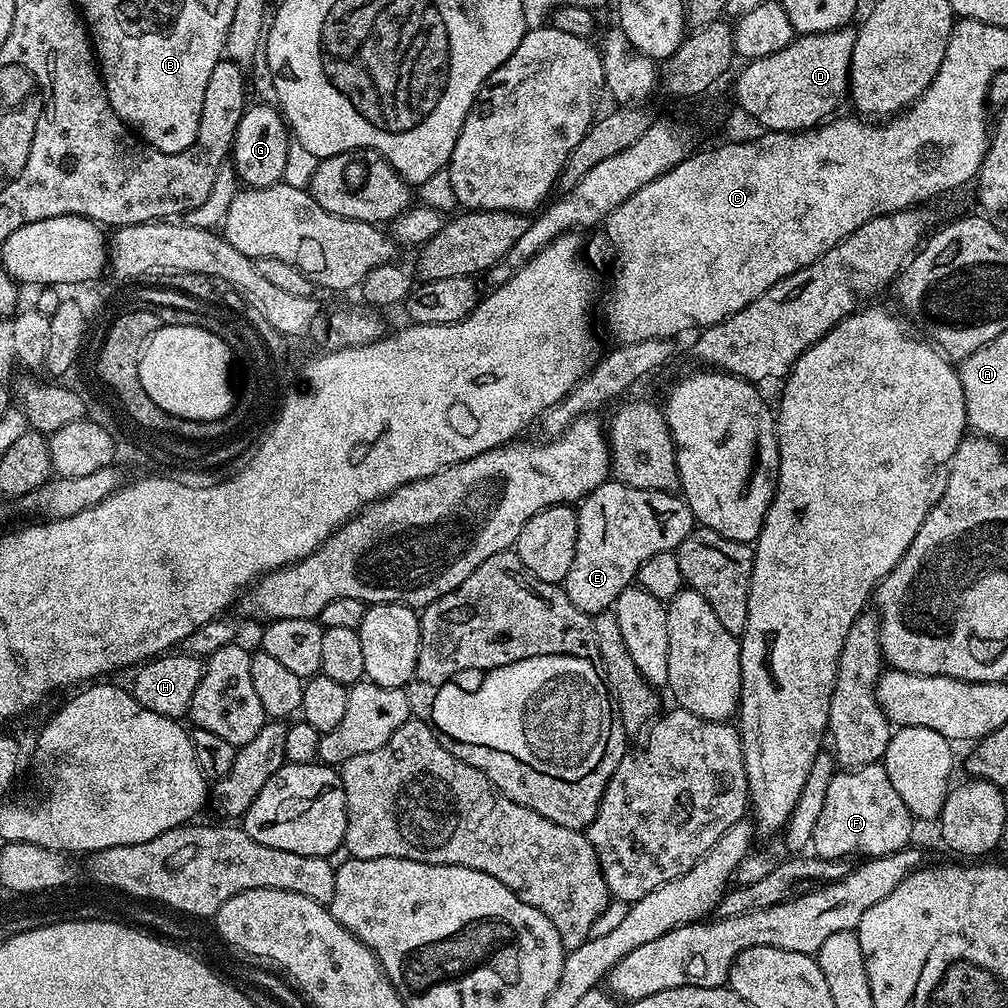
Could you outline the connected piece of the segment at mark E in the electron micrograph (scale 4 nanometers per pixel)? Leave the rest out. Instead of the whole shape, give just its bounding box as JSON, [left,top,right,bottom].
[562,478,694,614]

